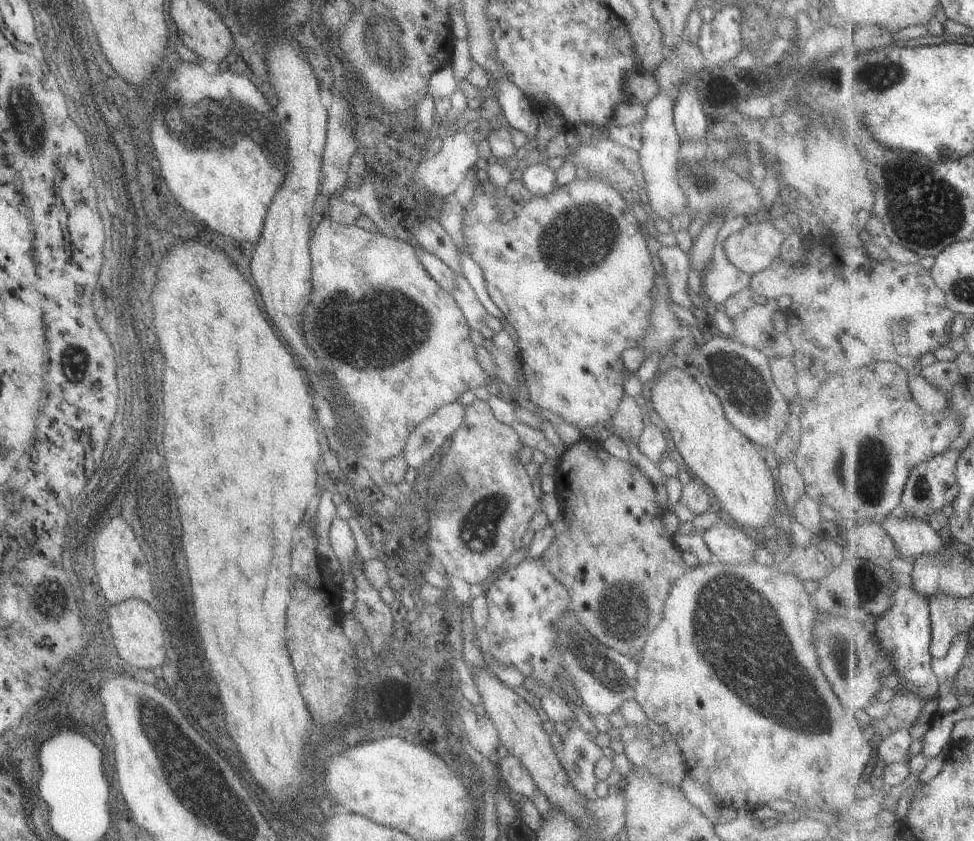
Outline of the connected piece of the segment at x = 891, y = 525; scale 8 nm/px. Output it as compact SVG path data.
M889 515L879 523L893 537L898 546L900 558L907 559L912 564L919 555L942 553L948 542L940 537L929 524L929 520L924 518L913 515L904 517Z

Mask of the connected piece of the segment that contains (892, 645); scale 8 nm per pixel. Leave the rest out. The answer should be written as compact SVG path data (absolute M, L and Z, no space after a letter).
M892 578L894 586L893 606L882 614L875 626L881 646L892 654L893 672L899 678L899 690L909 690L919 693L921 697L936 698L939 692L939 682L933 672L932 620L930 617L930 600L915 590L913 582L903 584L901 580Z

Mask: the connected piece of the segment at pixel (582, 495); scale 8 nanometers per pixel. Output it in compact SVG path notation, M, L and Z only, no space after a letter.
M582 436L576 443L566 446L559 456L555 472L552 474L556 488L554 494L557 498L559 515L563 518L565 528L557 536L554 536L554 539L539 557L540 561L551 573L551 576L566 588L570 602L569 608L574 613L577 622L603 646L628 657L635 656L642 649L649 633L659 622L663 603L673 581L689 570L681 559L682 552L675 547L671 539L672 535L664 529L666 522L661 520L664 512L655 503L655 485L644 474L641 474L641 471L633 466L633 463L612 457L603 449L601 442L591 440L585 436Z

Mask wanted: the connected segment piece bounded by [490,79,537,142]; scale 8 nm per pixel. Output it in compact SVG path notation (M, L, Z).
M494 79L490 85L494 89L494 98L503 111L508 128L513 134L525 135L529 142L536 134L537 116L531 111L525 95L505 79Z

